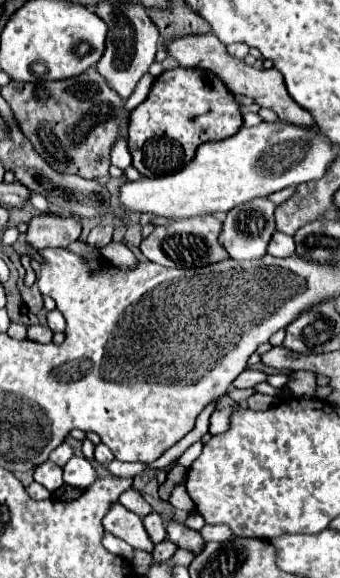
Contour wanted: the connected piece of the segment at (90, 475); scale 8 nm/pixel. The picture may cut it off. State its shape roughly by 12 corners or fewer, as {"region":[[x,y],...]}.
{"region":[[72,457],[63,467],[68,485],[87,488],[96,471],[86,457]]}

